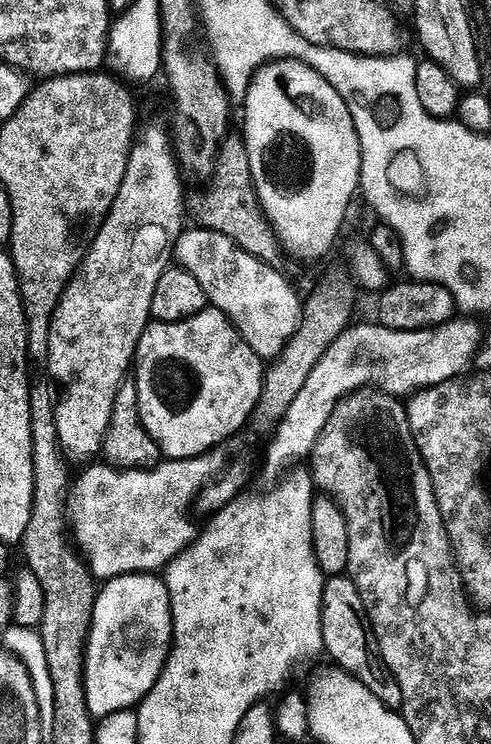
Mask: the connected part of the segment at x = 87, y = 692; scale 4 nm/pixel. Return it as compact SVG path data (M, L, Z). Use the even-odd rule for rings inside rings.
M152 574L117 576L99 589L96 601L100 604L100 612L94 610L92 632L87 638L84 654L84 697L93 717L105 718L114 715L115 712L135 709L150 695L153 686L160 681L160 674L170 655L169 645L167 643L164 645L160 641L161 596L161 581ZM135 596L140 601L132 605L132 599Z

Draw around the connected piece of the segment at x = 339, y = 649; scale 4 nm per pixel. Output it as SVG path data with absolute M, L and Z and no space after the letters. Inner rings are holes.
M347 575L331 577L324 585L324 652L332 655L337 669L346 672L366 686L370 693L377 696L390 709L403 709L402 686L386 666L380 653L380 644L372 633L368 623L368 614L364 611L362 594L358 586Z

